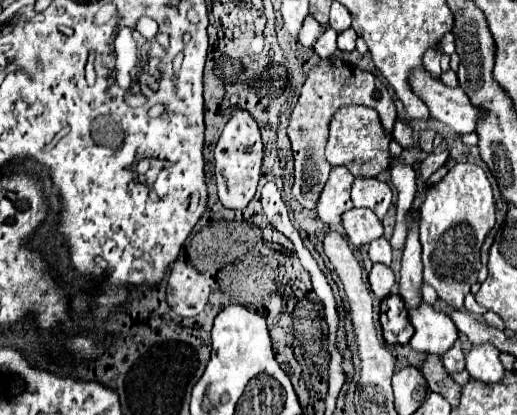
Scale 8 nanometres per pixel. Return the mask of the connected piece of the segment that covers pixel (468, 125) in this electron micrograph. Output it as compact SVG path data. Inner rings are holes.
M424 69L412 73L410 81L414 93L420 93L422 101L428 105L430 117L444 121L444 125L458 135L476 133L478 123L484 117L484 109L472 105L464 89L450 89Z

